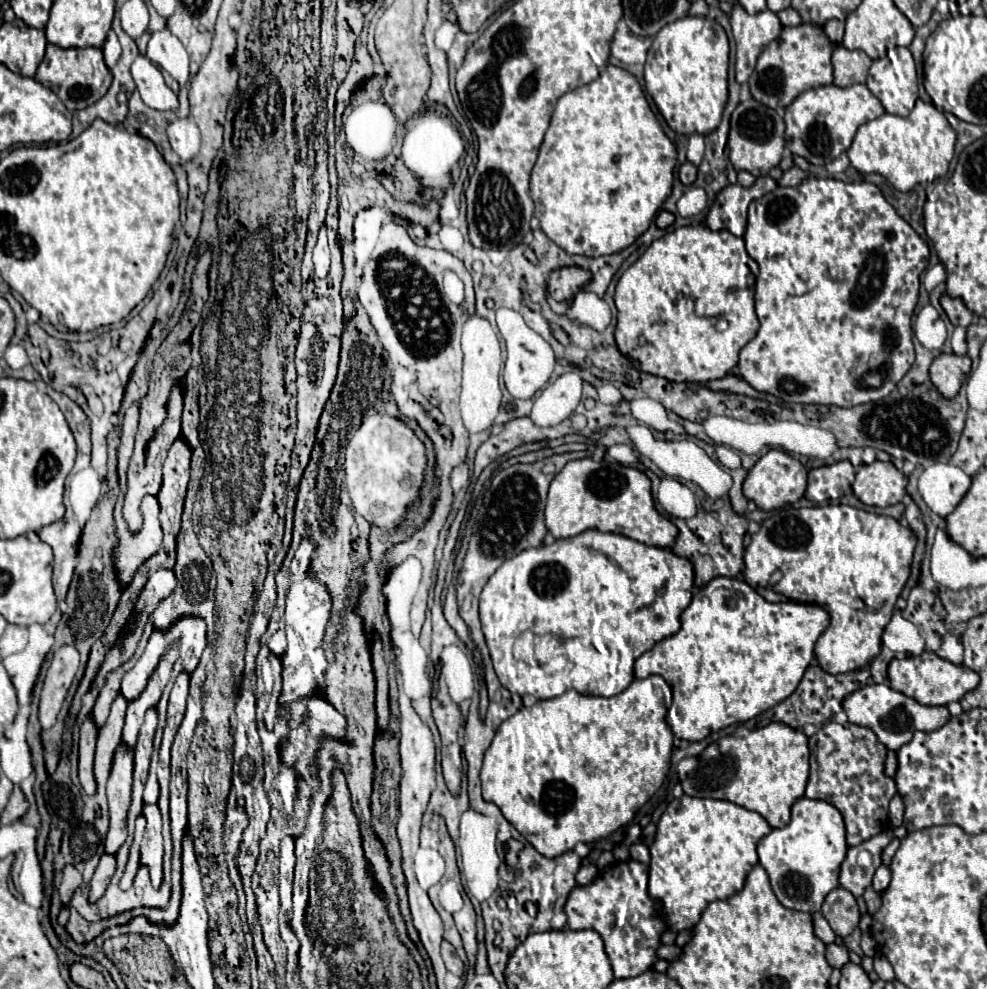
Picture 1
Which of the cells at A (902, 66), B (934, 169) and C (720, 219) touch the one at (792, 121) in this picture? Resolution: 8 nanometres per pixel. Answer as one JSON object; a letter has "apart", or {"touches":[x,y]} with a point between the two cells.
{"A":{"touches":[875,97]},"B":{"touches":[859,126]},"C":"apart"}

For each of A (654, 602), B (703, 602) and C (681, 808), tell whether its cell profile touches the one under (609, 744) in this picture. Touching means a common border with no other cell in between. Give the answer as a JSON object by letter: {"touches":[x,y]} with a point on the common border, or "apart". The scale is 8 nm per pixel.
{"A":{"touches":[586,693]},"B":{"touches":[671,700]},"C":"apart"}

